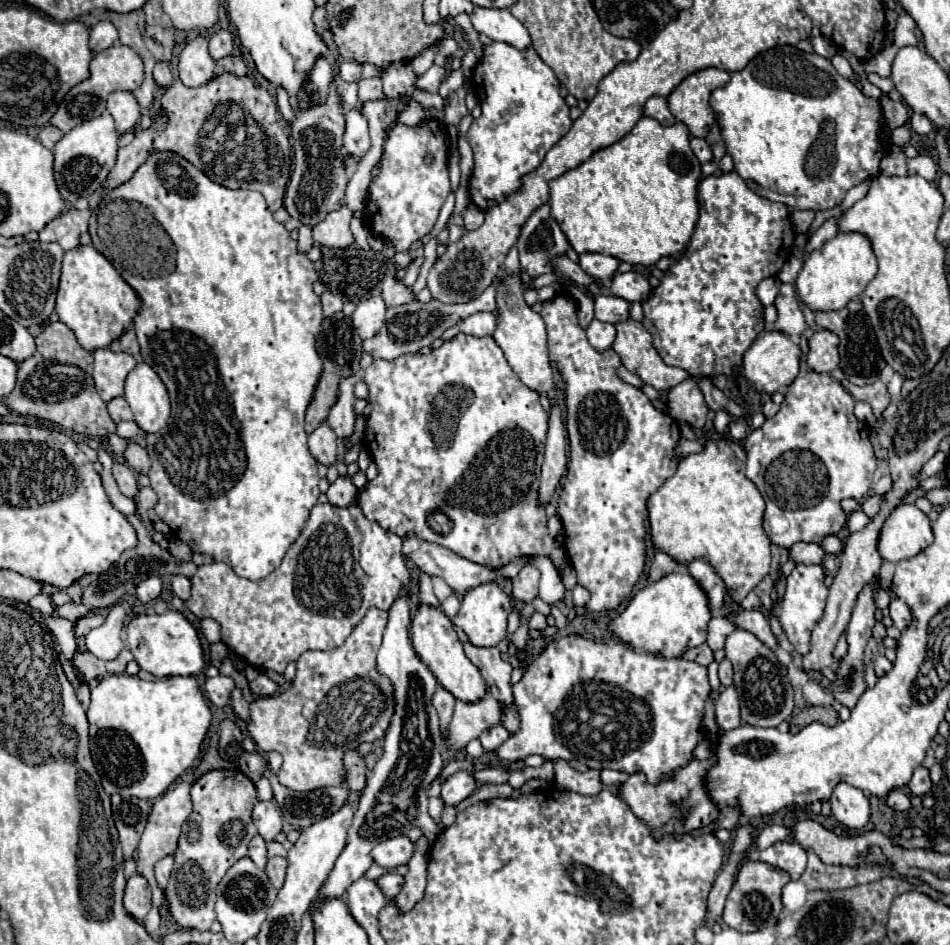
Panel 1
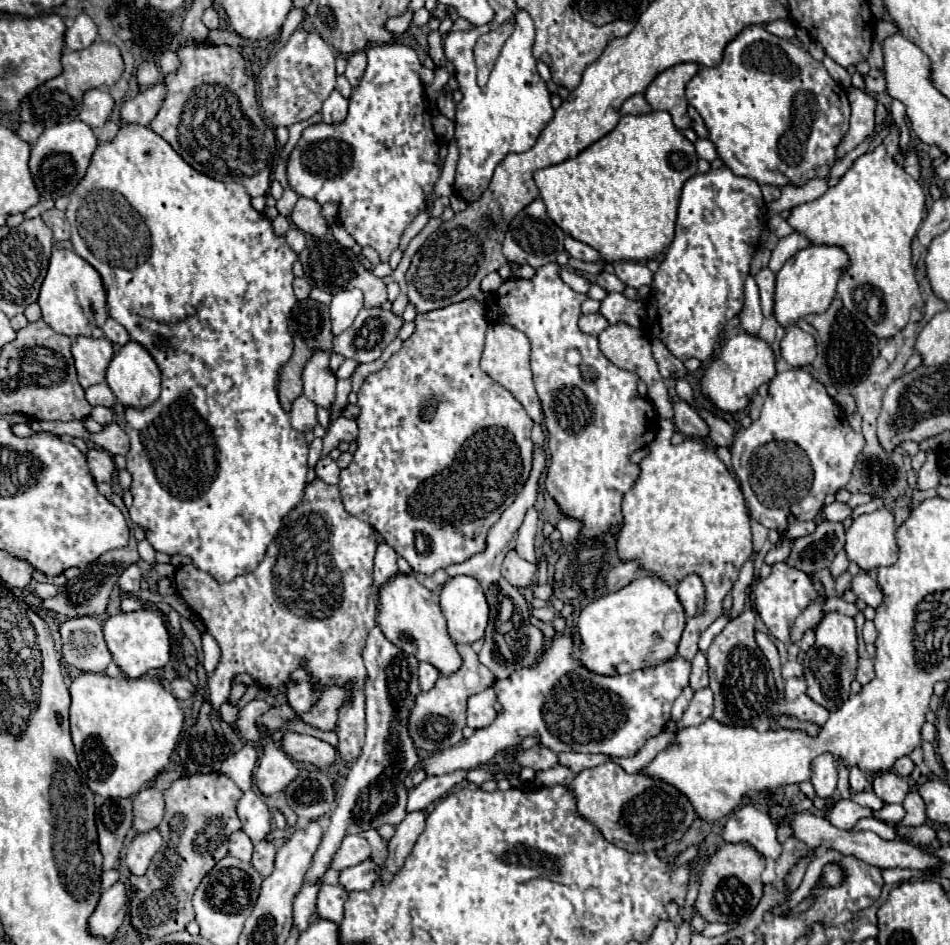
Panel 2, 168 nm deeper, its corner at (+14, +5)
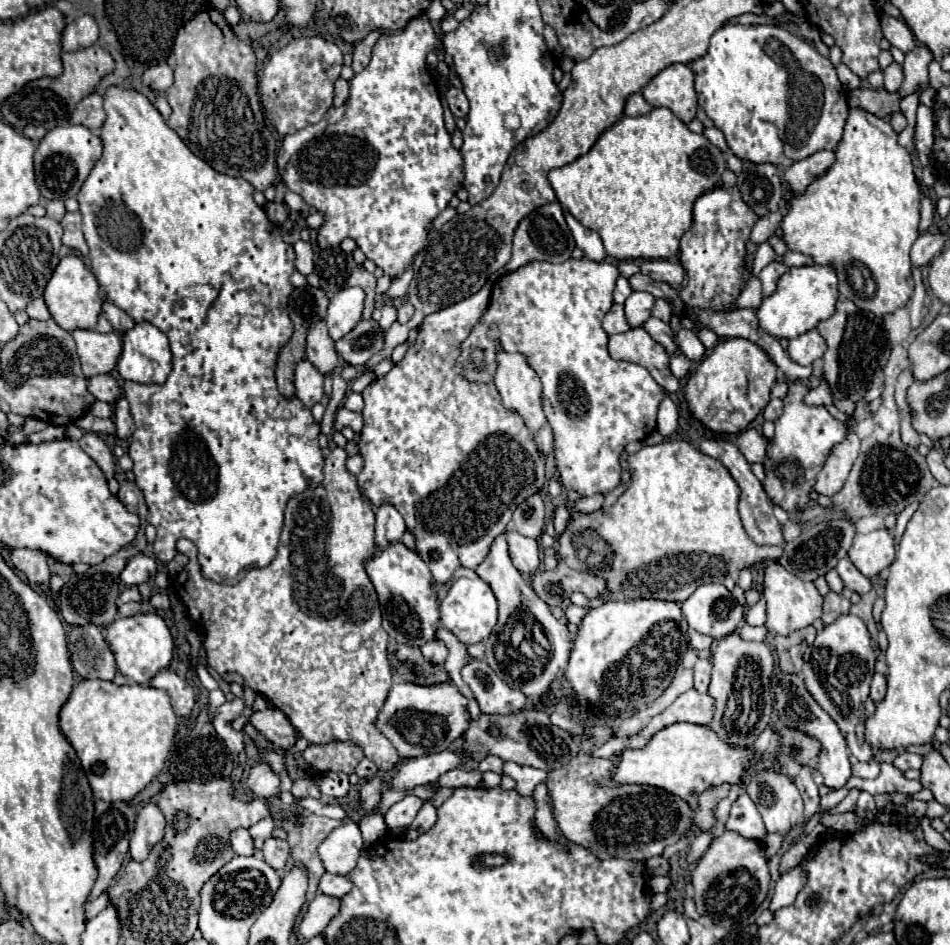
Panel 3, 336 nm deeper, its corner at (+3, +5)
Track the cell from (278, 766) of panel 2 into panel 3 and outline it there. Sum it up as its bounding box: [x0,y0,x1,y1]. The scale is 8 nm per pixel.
[248,763,280,797]

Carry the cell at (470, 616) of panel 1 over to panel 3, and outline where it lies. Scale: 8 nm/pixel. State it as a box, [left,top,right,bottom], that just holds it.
[440,577,498,645]

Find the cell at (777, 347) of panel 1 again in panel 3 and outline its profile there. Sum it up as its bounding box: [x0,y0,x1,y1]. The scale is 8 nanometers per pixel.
[686,337,778,435]

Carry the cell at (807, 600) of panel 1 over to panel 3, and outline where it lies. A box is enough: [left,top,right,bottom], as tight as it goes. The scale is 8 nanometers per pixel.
[764,561,822,635]

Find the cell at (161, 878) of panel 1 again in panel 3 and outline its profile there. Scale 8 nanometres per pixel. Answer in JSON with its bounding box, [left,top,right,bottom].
[130,803,166,861]

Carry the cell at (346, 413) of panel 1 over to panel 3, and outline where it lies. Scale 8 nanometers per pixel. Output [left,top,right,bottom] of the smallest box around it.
[306,323,338,375]

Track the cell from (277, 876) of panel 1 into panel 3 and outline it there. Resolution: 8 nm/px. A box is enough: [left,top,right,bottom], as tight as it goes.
[262,837,290,871]

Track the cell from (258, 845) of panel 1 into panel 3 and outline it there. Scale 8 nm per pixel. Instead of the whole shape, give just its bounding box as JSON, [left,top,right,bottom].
[230,829,256,855]

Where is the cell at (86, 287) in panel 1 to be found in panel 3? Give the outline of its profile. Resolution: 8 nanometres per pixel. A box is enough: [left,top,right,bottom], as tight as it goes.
[44,253,104,331]

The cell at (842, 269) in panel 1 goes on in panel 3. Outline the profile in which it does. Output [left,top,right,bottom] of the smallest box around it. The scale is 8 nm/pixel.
[758,265,838,339]

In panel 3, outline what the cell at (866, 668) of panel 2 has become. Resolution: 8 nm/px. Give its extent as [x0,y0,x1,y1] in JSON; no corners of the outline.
[870,673,886,703]

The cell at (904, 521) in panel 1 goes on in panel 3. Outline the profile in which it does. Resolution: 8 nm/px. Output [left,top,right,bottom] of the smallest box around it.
[848,527,896,577]

